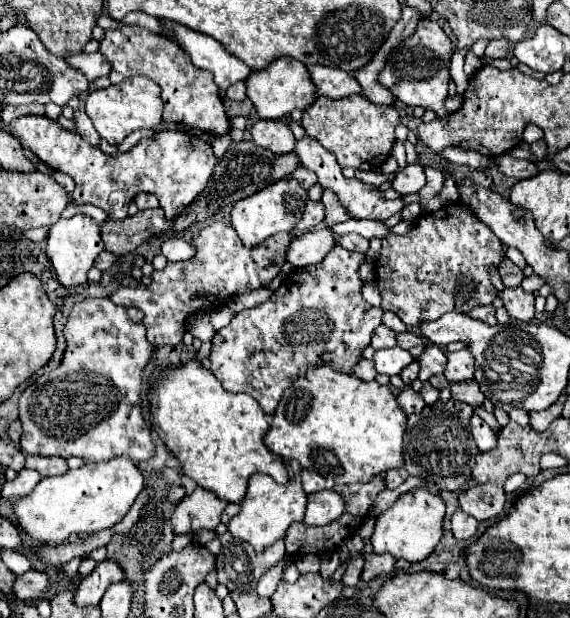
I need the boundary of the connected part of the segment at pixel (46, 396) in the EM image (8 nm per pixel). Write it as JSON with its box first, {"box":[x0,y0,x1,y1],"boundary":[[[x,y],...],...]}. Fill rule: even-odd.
{"box":[19,298,155,462],"boundary":[[[87,298],[73,306],[63,336],[67,350],[59,368],[35,378],[19,396],[19,420],[23,424],[21,450],[39,456],[79,456],[85,462],[101,462],[121,454],[127,454],[135,462],[151,460],[155,446],[141,414],[141,388],[143,370],[153,358],[155,346],[145,338],[143,312],[135,306],[115,306],[109,298]]]}

